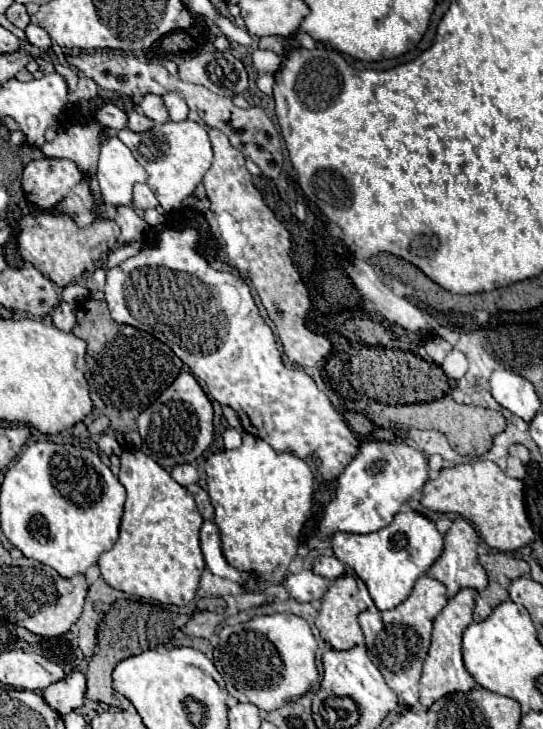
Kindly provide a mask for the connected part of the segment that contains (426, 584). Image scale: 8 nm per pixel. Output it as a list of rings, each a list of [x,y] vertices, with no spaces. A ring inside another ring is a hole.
[[[424,574],[416,580],[412,594],[398,608],[394,608],[390,618],[382,620],[382,616],[386,616],[386,614],[380,612],[380,624],[372,624],[368,618],[370,610],[366,610],[358,616],[364,638],[366,638],[370,660],[378,666],[378,670],[386,678],[386,684],[412,708],[418,706],[418,680],[420,680],[424,658],[426,658],[428,648],[430,648],[432,622],[438,616],[438,612],[446,606],[446,602],[448,602],[446,586]],[[392,642],[394,642],[396,652],[392,652]]]

